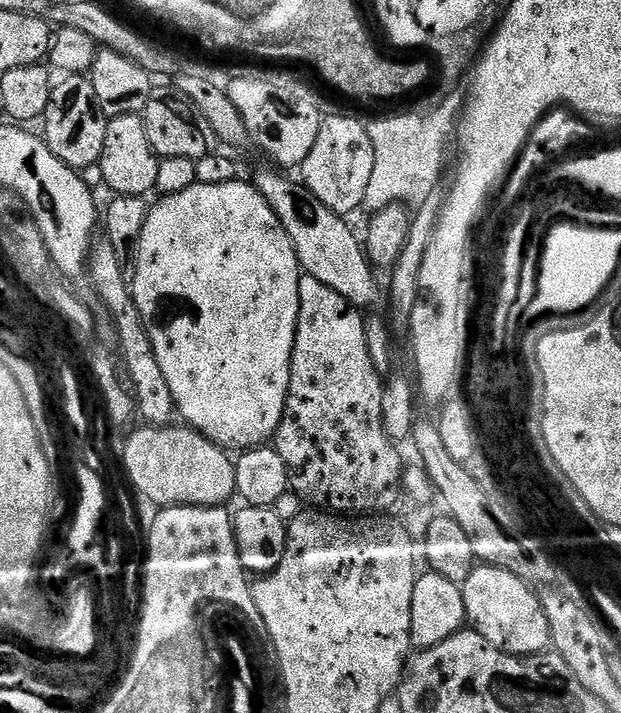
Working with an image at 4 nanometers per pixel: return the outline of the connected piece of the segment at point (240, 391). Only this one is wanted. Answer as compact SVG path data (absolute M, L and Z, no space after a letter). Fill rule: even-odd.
M237 178L230 182L217 184L196 183L190 190L182 190L178 194L160 196L157 204L148 212L144 225L139 225L138 235L134 240L134 275L132 277L132 297L138 306L138 314L146 326L146 334L150 334L150 346L154 350L154 358L158 358L158 367L166 377L166 386L170 386L170 394L174 394L174 402L179 419L206 439L219 444L225 450L247 450L264 446L275 437L280 420L284 417L286 398L290 390L290 374L292 373L292 347L296 341L296 326L300 323L300 276L302 269L296 256L294 246L286 234L286 230L278 222L278 214L270 210L270 202L262 198L255 183L243 184ZM268 304L268 344L260 344L260 335L264 332L264 307Z

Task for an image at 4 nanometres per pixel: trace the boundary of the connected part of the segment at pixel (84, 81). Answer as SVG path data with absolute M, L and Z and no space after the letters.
M68 74L52 89L52 97L42 117L44 124L43 139L47 140L50 150L66 166L81 170L94 163L100 163L102 146L106 142L109 117L100 109L94 94L91 79L84 74Z

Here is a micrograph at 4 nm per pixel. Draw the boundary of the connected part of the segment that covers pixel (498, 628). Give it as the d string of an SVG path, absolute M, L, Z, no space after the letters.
M477 566L472 569L470 578L466 578L462 591L467 623L482 634L490 646L512 656L534 656L549 647L552 631L541 597L535 596L532 593L535 591L522 578L501 568Z

